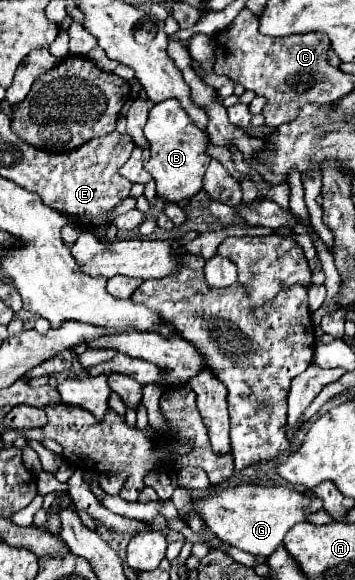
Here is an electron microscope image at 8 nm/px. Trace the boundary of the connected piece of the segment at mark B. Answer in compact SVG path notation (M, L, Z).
M168 98L150 108L148 122L144 126L144 136L150 142L152 154L144 168L156 180L158 196L168 202L180 202L198 194L202 190L202 176L212 160L206 152L210 138L208 132L200 130L192 120L186 118L186 110L176 98Z

